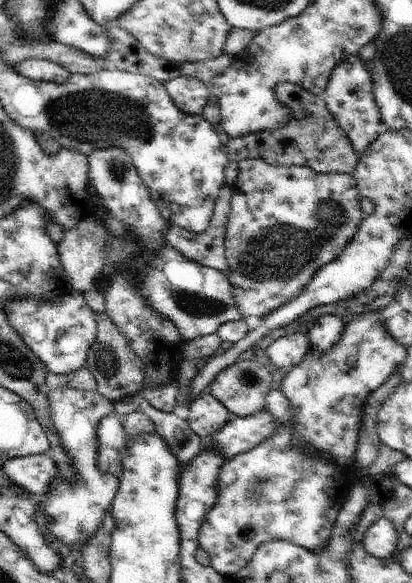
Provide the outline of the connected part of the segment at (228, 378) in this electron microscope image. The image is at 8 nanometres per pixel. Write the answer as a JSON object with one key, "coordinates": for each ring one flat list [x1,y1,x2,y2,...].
{"coordinates":[[241,359,219,372,204,392,211,393,211,396,217,398,235,416,253,416,253,414,259,414,261,410,266,409,265,396,272,391,270,388,271,382,273,382,271,376,273,374,267,370,263,363,252,359]]}

